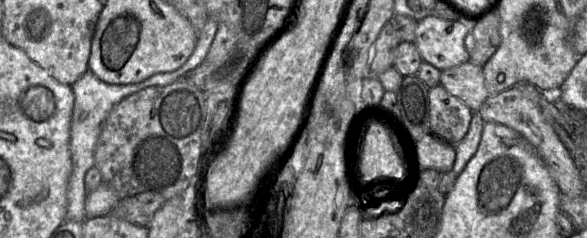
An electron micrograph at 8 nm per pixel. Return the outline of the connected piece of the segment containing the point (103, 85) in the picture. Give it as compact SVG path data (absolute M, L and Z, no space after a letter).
M209 17L204 28L198 34L198 41L196 47L188 58L188 60L178 69L172 72L155 74L142 82L117 85L109 84L99 79L92 71L87 70L85 74L78 79L71 87L74 93L74 106L71 118L70 127L70 153L72 170L69 177L67 188L67 219L70 221L83 222L86 220L85 200L87 191L84 183L86 172L95 165L95 148L99 139L102 126L113 109L125 97L139 92L150 86L166 86L177 81L181 76L190 70L199 66L206 58L207 53L214 40L217 32L218 22Z

